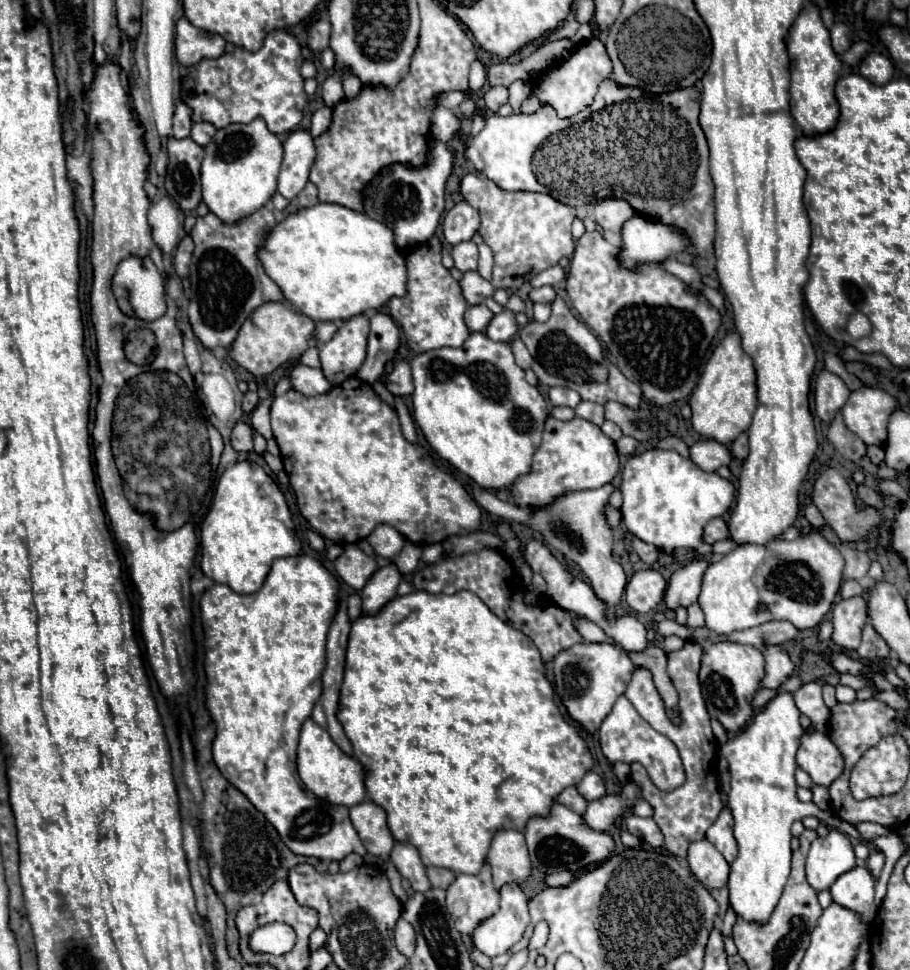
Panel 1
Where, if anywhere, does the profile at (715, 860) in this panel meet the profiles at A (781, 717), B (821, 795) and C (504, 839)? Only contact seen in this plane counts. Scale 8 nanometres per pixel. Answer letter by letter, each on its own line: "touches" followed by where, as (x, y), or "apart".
A: touches (728, 875)
B: apart
C: apart

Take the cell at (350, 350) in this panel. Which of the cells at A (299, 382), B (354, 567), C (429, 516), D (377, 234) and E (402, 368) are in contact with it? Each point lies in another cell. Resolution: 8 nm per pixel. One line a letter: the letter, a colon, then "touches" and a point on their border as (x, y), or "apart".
A: touches (327, 377)
B: apart
C: touches (344, 379)
D: touches (351, 317)
E: apart

